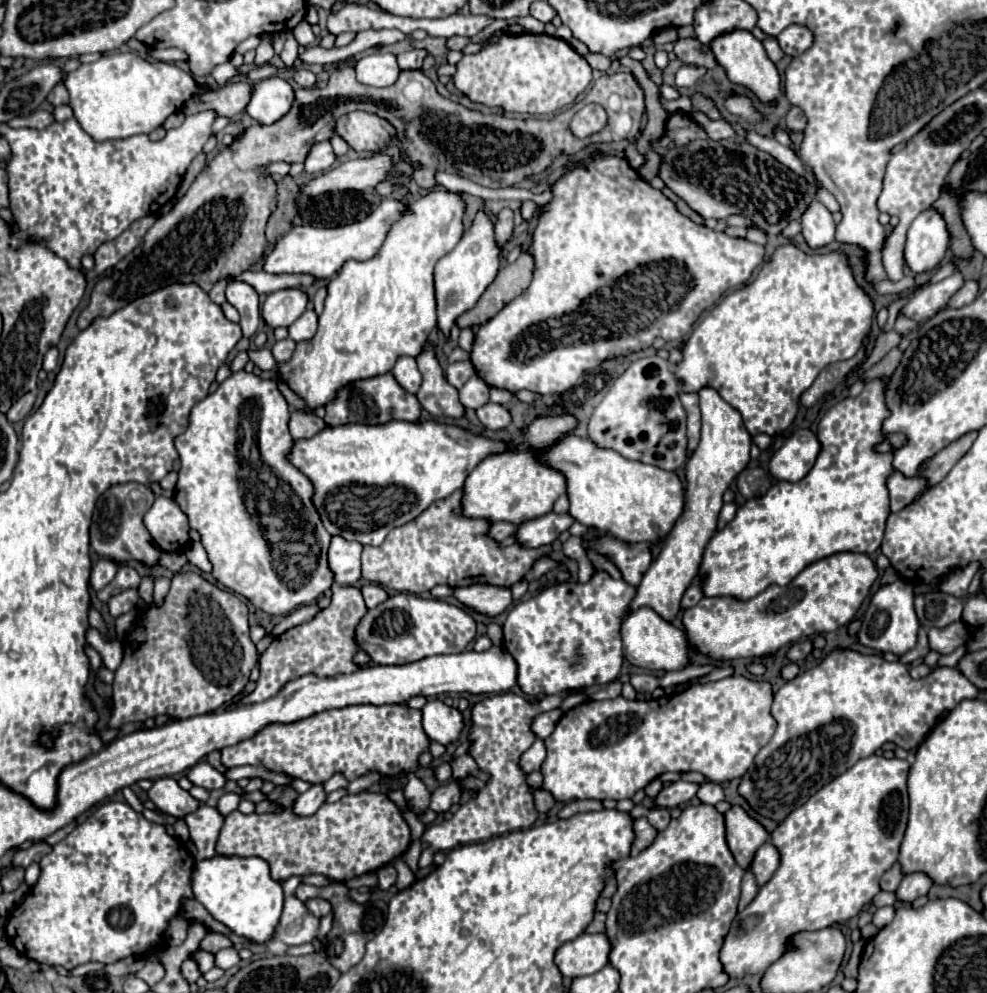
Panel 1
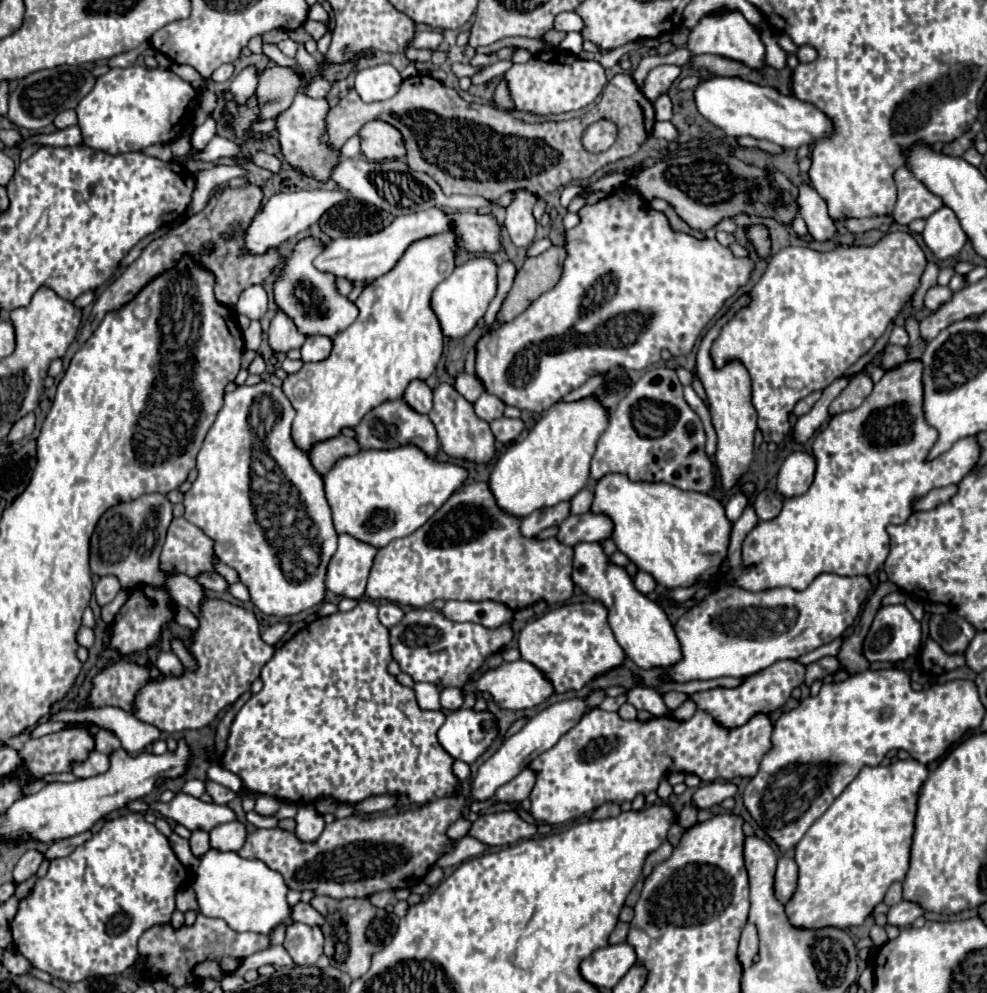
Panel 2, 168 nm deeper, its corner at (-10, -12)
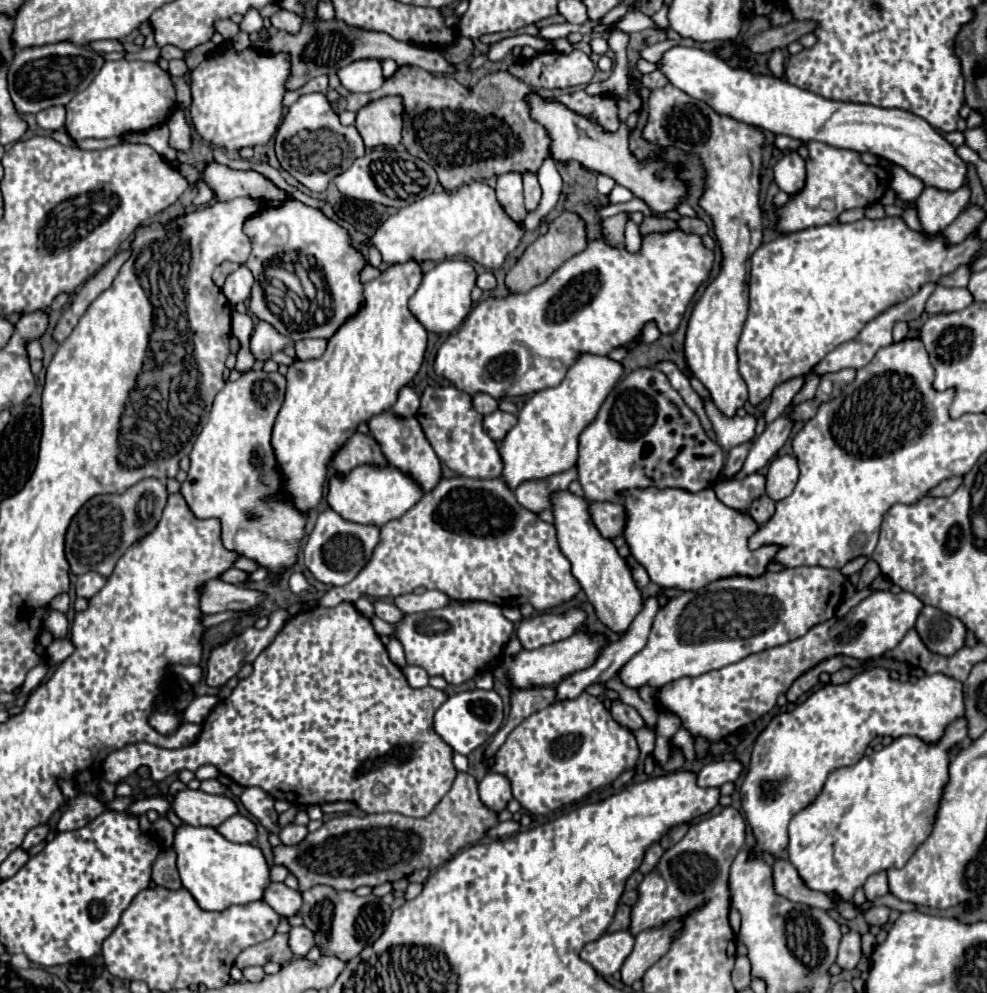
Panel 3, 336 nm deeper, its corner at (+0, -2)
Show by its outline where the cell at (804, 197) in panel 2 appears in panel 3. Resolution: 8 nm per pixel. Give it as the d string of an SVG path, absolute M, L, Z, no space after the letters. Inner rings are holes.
M790 152L778 160L774 166L774 180L780 190L784 190L788 196L798 194L806 186L806 168L804 160L796 154Z

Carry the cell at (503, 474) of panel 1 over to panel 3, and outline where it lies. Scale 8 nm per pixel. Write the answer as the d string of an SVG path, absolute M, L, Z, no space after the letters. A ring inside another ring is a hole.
M582 354L558 386L536 392L524 404L518 414L518 424L504 436L498 448L504 464L502 480L510 490L516 490L526 480L544 480L576 466L578 434L594 420L620 374L622 364L606 356Z

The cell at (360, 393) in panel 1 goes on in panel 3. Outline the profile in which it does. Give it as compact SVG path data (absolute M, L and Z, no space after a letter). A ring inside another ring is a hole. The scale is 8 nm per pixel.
M386 410L382 414L376 414L374 418L370 418L368 422L370 434L376 438L376 442L380 444L382 454L386 456L386 460L396 466L402 472L408 472L420 486L424 492L430 492L438 480L440 480L440 460L434 454L432 446L428 444L420 422L412 416L412 418L398 418L394 412Z

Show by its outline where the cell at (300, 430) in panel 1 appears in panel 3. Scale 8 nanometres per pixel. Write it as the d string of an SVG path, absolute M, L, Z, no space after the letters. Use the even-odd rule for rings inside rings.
M352 434L344 444L342 448L338 448L332 456L332 462L330 466L336 470L336 472L350 472L352 468L360 466L360 464L384 464L386 458L382 456L380 448L376 450L376 440L368 434Z

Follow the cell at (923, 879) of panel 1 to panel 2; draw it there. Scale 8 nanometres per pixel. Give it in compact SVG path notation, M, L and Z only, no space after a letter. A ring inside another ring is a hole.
M902 900L900 904L896 904L896 906L892 906L888 910L888 924L890 926L904 928L904 926L910 926L922 914L924 914L924 910L918 904L912 904L912 902Z

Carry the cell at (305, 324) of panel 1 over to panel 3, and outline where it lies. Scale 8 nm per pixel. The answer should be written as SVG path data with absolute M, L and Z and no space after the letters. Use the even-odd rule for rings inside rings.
M304 338L294 342L296 348L296 358L300 360L310 360L310 358L320 358L326 350L326 340L324 338Z

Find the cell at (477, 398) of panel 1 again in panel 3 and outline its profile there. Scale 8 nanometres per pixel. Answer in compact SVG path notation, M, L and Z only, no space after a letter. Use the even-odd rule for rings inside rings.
M474 394L472 404L474 404L474 410L480 414L490 414L490 412L498 410L498 402L488 394Z

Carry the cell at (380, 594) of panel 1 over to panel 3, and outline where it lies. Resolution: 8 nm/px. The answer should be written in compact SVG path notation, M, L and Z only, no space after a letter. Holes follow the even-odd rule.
M374 600L374 616L390 622L390 624L396 624L400 618L402 618L402 612L392 604L392 602L386 602L386 600Z

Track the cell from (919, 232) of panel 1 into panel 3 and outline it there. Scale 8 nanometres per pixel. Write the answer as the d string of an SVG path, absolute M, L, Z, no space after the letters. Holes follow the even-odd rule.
M962 186L956 192L942 192L938 188L924 188L916 200L916 212L926 234L938 234L946 230L958 214L966 208L970 188Z

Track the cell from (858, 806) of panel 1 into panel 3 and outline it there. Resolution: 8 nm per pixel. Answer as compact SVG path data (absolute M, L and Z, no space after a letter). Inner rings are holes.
M958 718L948 726L946 736L936 746L928 746L916 736L900 736L880 752L864 756L852 766L834 770L816 800L790 820L788 858L798 870L804 886L824 892L834 902L850 902L854 892L862 888L866 878L872 874L890 868L902 868L932 830L942 788L948 780L948 750L966 736L968 722L966 718Z

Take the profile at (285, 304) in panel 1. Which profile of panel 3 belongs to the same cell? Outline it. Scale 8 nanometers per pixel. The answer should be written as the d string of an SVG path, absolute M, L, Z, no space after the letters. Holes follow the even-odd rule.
M258 322L250 340L250 348L256 360L268 360L272 354L280 352L286 344L290 344L290 338L274 330L274 326L270 326L268 322Z

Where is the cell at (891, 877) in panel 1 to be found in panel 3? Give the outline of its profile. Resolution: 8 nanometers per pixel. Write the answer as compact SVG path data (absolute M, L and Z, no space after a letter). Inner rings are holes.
M878 872L874 876L870 876L864 884L864 892L866 892L866 898L868 900L874 900L878 896L884 896L888 894L888 880L886 880L886 872Z

